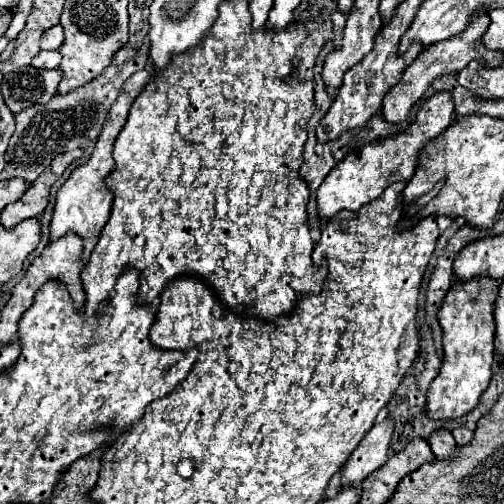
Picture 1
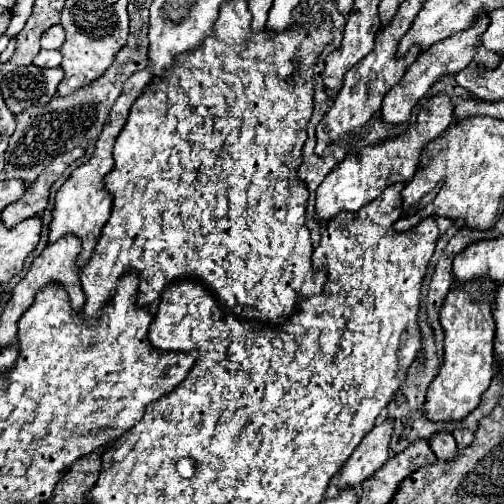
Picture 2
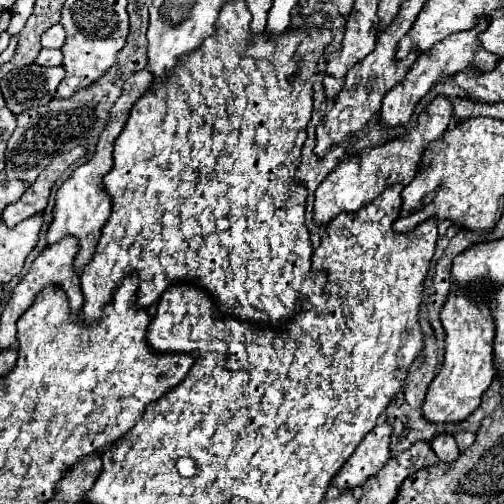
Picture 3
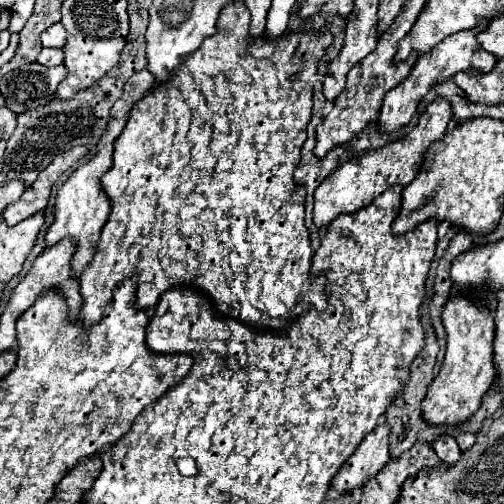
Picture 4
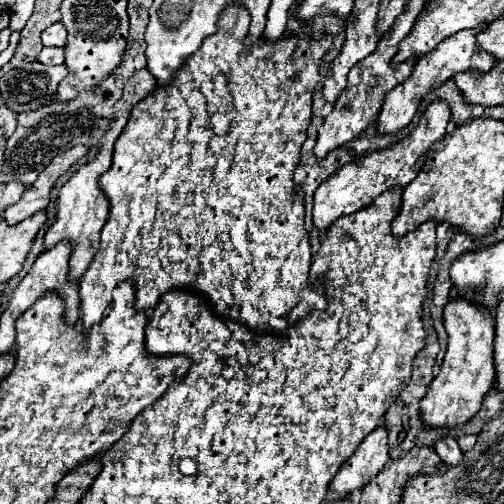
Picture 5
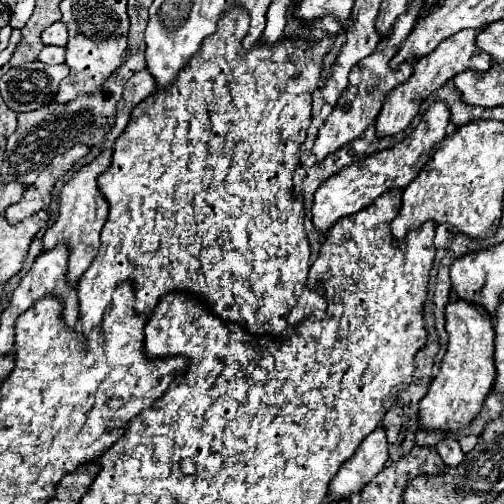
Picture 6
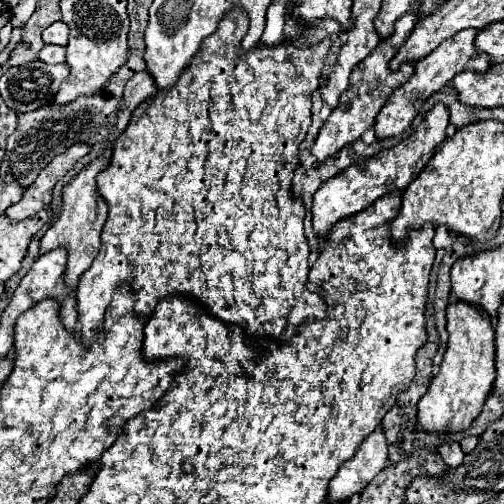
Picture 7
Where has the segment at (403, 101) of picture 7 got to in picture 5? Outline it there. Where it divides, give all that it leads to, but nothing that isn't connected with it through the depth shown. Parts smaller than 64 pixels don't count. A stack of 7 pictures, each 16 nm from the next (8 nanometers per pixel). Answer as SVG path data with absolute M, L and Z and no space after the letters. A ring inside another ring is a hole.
M484 28L456 32L456 36L450 36L448 40L444 40L444 44L440 44L440 48L436 48L436 52L428 52L416 60L412 76L404 84L398 84L392 92L388 92L388 100L384 100L384 108L380 110L380 116L376 120L378 134L384 136L384 134L396 134L396 132L404 130L416 116L422 98L426 98L432 90L442 86L446 80L450 80L458 72L464 72L464 70L488 72L494 66L492 56L488 56L488 52L480 52L480 48L476 48L476 32L480 32L480 30L484 30Z

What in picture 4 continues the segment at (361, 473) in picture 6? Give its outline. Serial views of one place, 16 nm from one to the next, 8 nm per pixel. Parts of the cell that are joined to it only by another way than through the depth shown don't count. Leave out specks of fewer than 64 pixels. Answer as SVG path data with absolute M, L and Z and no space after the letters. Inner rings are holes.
M376 426L356 448L356 452L346 460L332 480L332 488L338 494L348 494L350 490L364 486L376 472L388 464L388 426Z

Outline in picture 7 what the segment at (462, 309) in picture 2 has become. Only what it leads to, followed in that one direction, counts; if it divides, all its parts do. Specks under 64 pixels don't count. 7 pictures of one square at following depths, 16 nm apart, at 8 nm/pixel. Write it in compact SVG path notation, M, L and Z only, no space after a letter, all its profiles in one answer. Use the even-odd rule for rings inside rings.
M454 302L446 310L446 330L448 348L444 352L438 374L432 378L428 392L418 402L418 430L422 432L462 432L472 426L480 416L486 396L492 392L492 382L496 378L494 366L494 330L490 318L480 308Z

